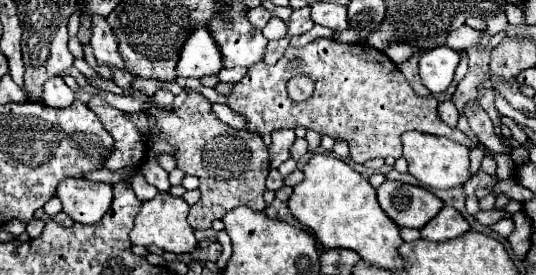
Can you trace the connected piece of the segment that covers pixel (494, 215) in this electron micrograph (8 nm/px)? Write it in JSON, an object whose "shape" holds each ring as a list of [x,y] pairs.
{"shape":[[[498,208],[498,210],[490,210],[490,212],[478,212],[476,214],[476,220],[480,222],[480,224],[486,224],[486,226],[492,226],[492,224],[496,224],[498,220],[502,220],[506,216],[506,210],[504,208]]]}

